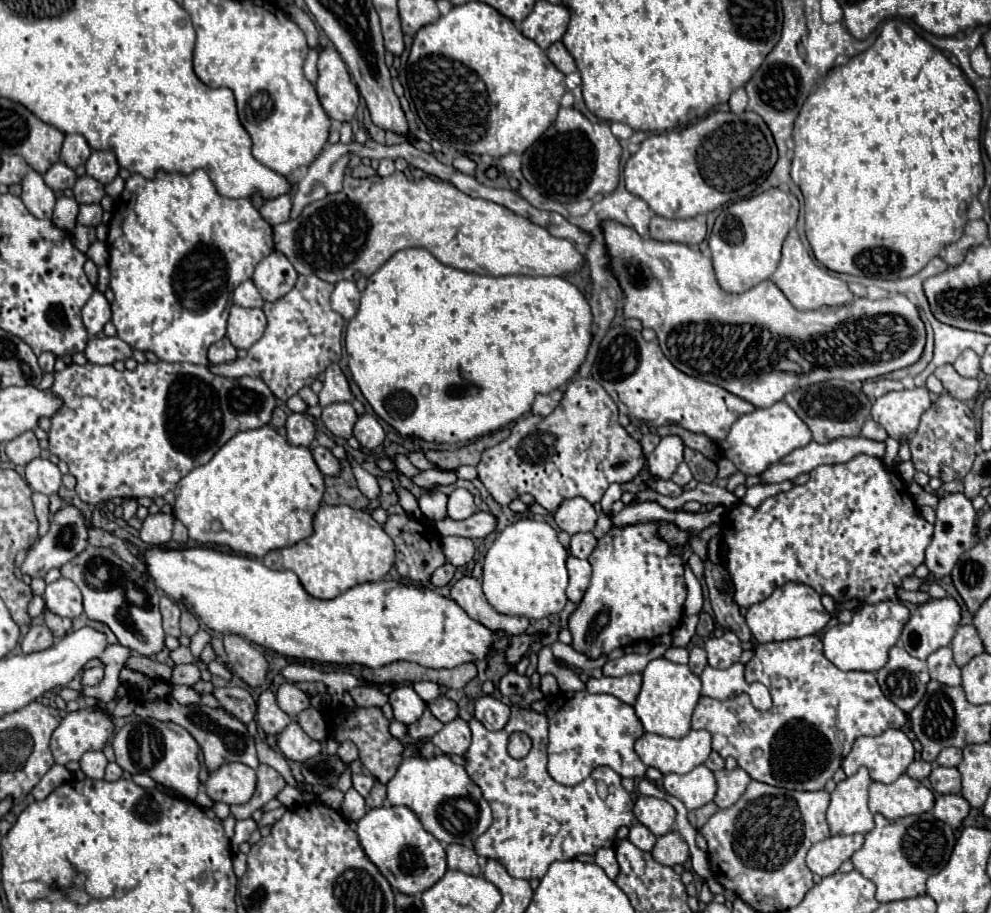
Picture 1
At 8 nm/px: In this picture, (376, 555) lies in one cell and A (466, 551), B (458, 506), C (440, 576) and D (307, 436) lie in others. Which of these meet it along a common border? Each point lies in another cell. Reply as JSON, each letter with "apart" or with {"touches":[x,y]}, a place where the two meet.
{"A":"apart","B":"apart","C":"apart","D":"apart"}

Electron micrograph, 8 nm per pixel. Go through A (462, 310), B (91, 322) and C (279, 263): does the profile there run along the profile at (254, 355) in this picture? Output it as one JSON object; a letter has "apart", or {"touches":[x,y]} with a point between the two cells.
{"A":{"touches":[342,340]},"B":"apart","C":{"touches":[286,292]}}

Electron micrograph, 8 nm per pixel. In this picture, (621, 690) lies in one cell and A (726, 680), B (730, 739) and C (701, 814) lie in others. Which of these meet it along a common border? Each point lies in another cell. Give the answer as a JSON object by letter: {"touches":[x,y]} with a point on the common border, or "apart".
{"A":"apart","B":"apart","C":"apart"}

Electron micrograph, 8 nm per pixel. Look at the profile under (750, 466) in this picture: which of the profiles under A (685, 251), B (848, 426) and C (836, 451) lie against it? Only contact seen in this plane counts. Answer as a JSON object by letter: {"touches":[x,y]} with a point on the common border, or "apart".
{"A":{"touches":[771,405]},"B":{"touches":[799,417]},"C":{"touches":[785,456]}}

